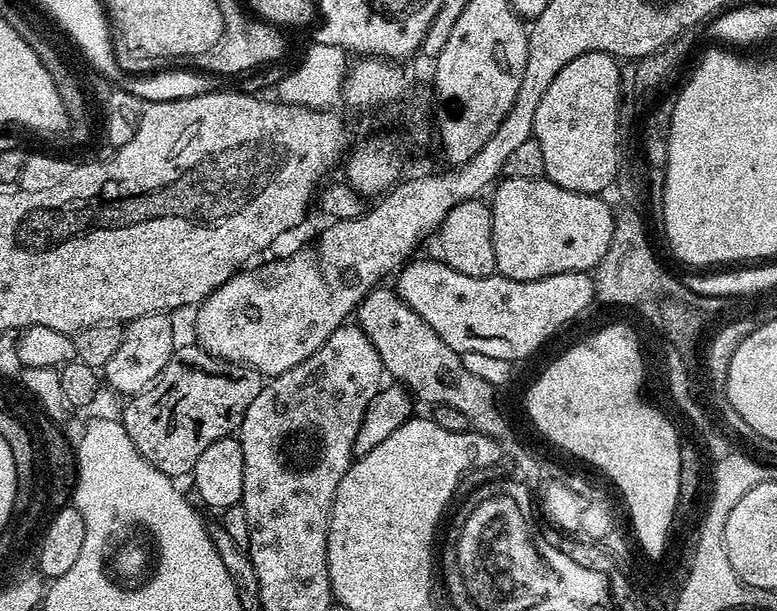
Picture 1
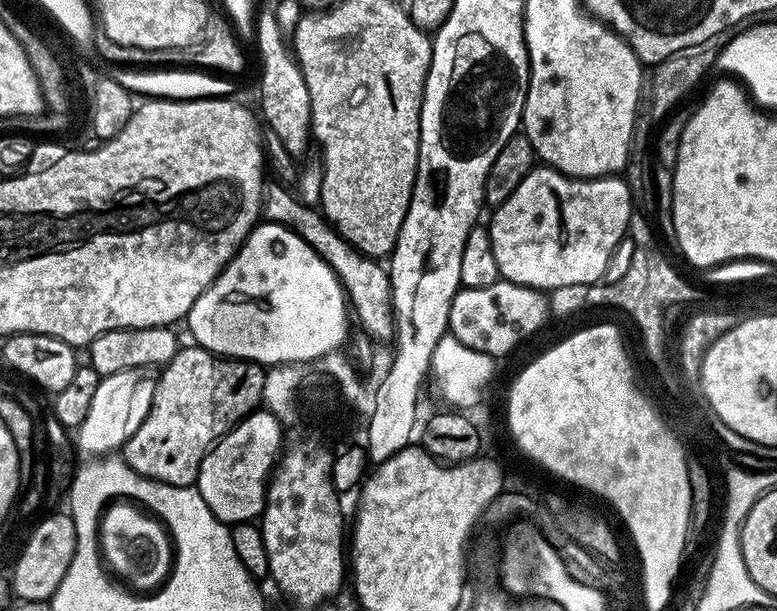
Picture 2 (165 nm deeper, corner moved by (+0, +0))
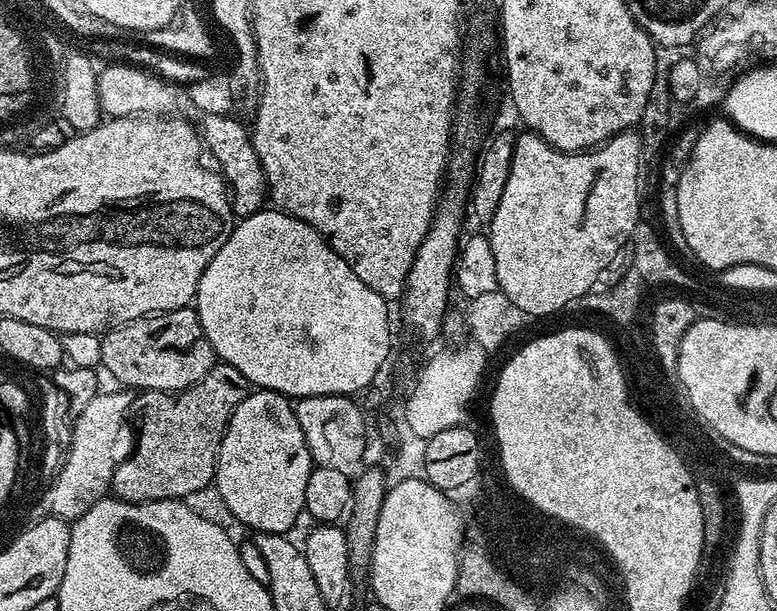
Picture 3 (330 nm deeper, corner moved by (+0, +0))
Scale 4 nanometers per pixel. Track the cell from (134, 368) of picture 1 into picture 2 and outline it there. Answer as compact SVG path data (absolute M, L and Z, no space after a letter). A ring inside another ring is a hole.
M142 368L118 370L118 374L101 376L100 385L90 401L90 410L86 422L75 429L74 448L84 458L103 458L116 454L123 449L125 442L142 426L146 414L152 405L157 377L151 371Z

